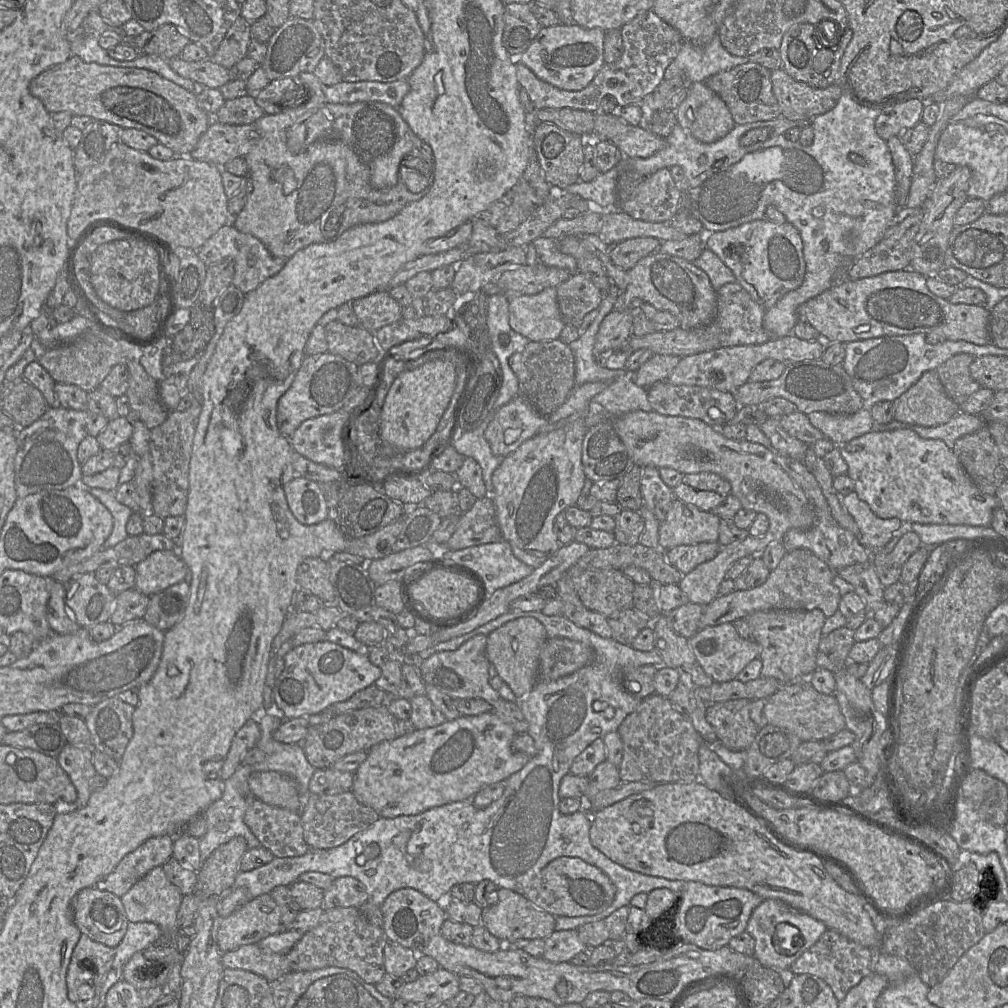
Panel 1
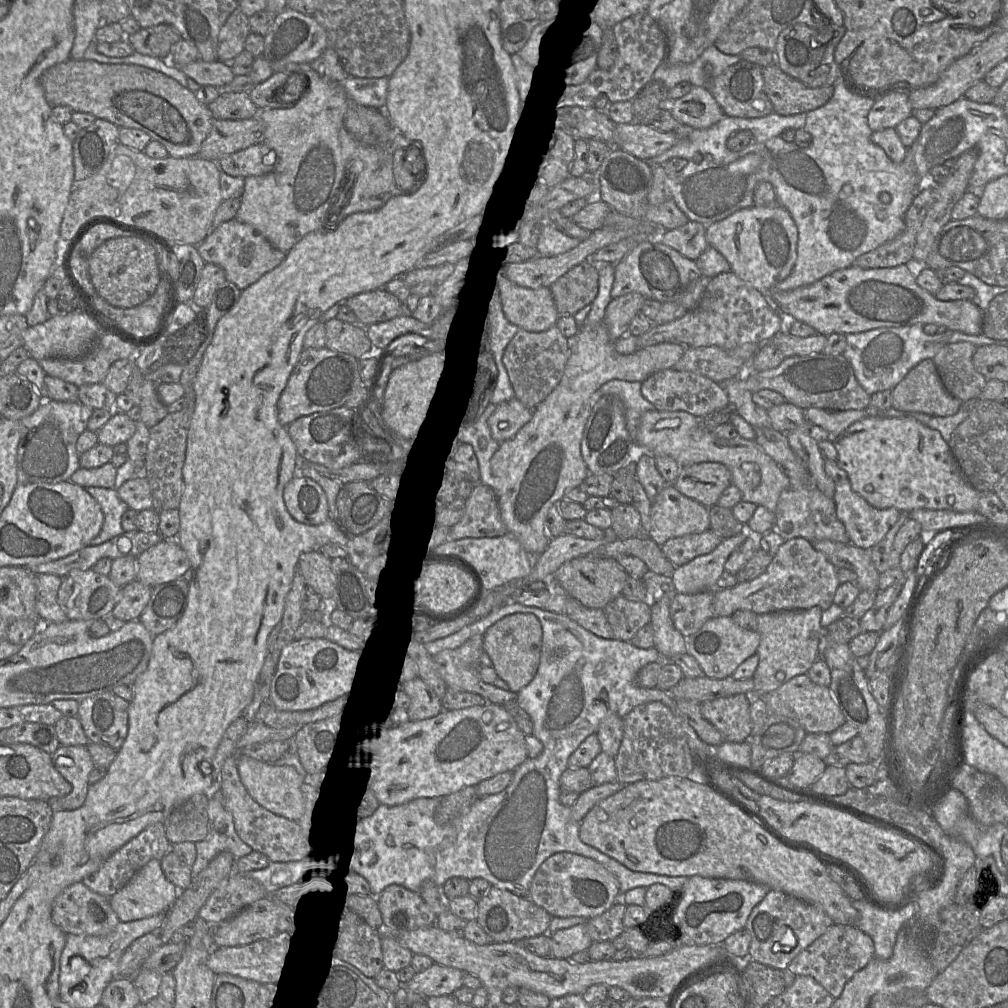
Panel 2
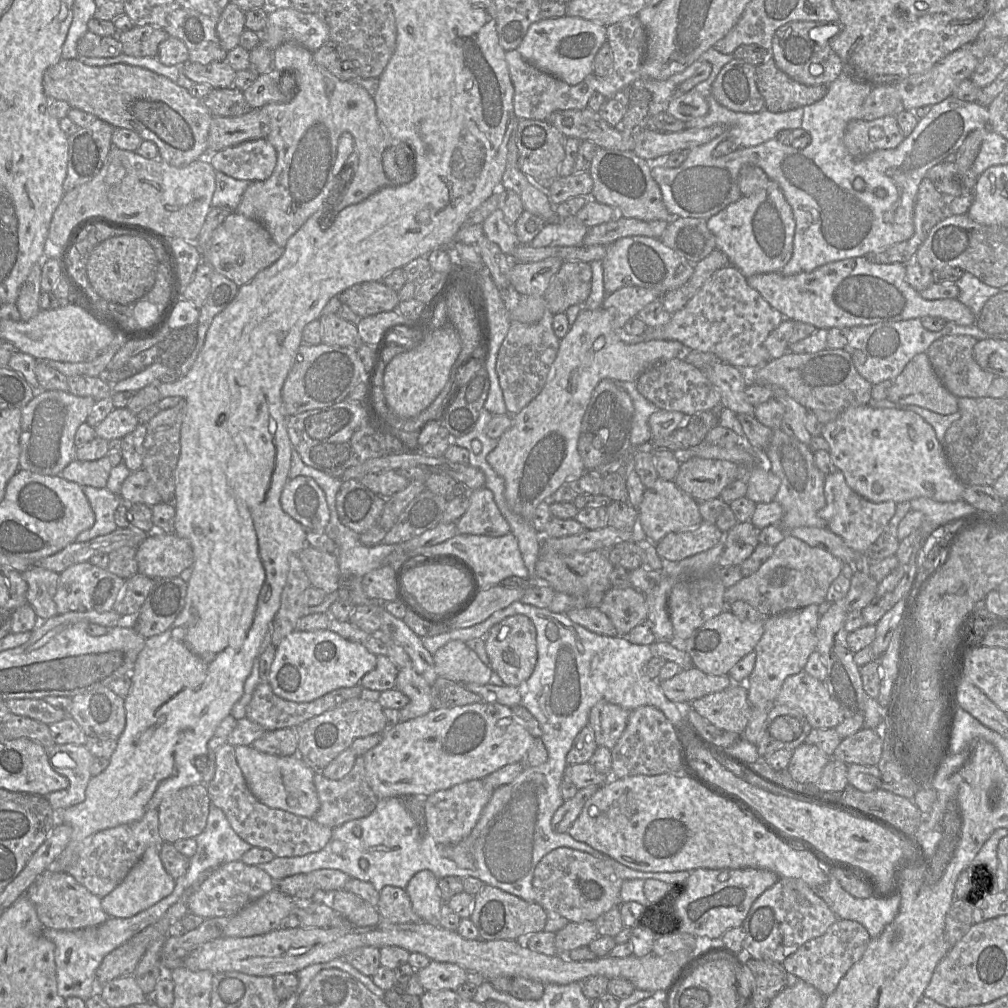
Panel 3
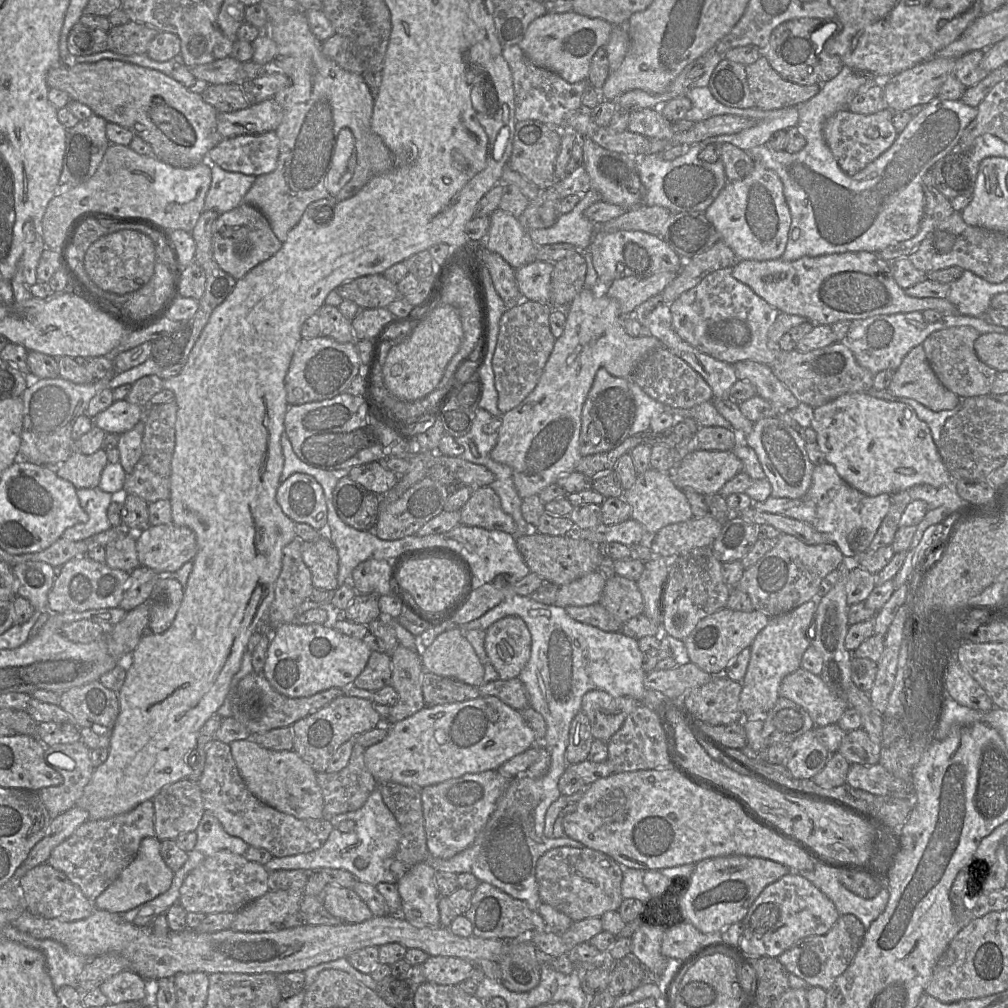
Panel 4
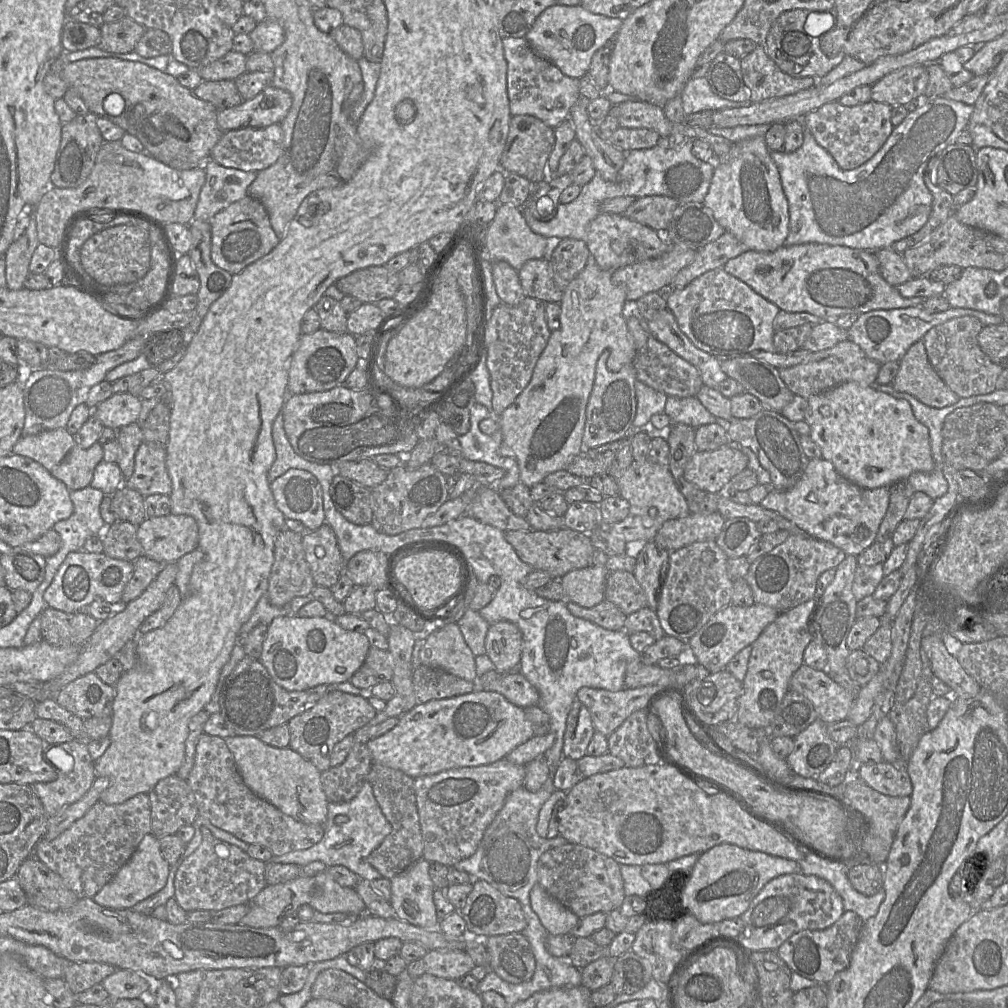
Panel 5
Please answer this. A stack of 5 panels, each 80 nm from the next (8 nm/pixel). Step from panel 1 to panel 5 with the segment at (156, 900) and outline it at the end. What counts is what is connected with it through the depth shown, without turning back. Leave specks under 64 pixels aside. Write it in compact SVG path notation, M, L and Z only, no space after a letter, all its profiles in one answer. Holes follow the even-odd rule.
M152 833L146 834L130 859L92 899L103 907L130 909L164 888L169 871L170 865L161 854L159 840Z

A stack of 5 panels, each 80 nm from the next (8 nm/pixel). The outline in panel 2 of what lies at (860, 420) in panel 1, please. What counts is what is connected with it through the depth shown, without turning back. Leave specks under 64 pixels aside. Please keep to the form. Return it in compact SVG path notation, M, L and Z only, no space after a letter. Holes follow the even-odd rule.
M808 408L805 417L809 423L820 426L831 435L838 435L850 425L868 416L863 410L828 411L820 408Z

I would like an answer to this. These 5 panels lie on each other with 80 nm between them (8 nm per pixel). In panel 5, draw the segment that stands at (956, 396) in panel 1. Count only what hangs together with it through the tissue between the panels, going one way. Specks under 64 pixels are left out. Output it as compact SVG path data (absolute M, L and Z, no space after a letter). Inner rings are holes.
M974 316L950 319L931 328L923 337L930 364L960 398L988 394L996 389L996 380L1003 368L992 362L978 344L983 325Z

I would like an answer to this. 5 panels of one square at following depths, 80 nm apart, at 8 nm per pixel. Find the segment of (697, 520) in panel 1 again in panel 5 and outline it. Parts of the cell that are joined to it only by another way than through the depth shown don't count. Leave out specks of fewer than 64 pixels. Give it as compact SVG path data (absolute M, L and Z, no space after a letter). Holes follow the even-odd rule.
M615 460L607 474L616 481L620 496L629 502L632 515L649 517L655 524L662 526L668 520L684 518L690 514L687 501L667 466L646 460L645 462L633 461L628 468L621 469Z

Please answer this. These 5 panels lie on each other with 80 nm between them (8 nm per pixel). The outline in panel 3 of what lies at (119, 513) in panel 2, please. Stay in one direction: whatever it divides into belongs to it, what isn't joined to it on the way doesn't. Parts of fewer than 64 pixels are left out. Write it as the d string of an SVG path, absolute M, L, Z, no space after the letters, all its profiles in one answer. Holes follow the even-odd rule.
M81 486L90 506L95 514L95 523L90 528L81 532L76 542L90 541L98 536L115 531L118 526L114 520L116 509L124 502L120 495L113 494L105 488Z

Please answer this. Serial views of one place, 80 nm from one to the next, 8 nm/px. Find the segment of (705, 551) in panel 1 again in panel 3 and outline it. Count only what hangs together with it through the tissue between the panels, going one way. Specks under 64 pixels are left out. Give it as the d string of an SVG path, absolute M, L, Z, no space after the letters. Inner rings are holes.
M703 521L692 530L667 534L655 546L658 555L671 565L713 548L723 541L724 534L717 526Z

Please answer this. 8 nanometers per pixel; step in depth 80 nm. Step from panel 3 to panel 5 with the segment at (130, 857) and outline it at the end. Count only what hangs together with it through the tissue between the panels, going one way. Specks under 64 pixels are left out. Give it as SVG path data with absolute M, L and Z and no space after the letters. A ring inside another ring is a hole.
M137 794L115 805L99 800L57 838L42 838L32 856L59 874L65 885L79 898L93 898L130 859L143 837L149 833L152 829L148 794Z

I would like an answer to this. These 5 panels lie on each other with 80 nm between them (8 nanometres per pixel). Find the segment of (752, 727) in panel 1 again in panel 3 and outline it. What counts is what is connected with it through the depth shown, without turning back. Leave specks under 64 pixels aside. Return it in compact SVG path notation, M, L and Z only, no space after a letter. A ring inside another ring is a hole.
M746 682L736 683L723 691L698 698L690 705L717 728L740 735L743 734L752 712Z

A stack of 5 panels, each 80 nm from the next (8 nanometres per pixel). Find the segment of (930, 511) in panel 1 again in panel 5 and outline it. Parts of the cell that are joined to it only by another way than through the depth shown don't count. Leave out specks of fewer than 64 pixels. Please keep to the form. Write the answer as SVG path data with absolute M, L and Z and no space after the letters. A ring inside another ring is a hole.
M845 382L812 395L807 401L804 420L810 426L810 437L821 449L822 458L830 461L848 481L866 489L890 487L900 480L907 480L914 472L930 472L934 469L929 429L915 418L907 400L895 398L872 386Z

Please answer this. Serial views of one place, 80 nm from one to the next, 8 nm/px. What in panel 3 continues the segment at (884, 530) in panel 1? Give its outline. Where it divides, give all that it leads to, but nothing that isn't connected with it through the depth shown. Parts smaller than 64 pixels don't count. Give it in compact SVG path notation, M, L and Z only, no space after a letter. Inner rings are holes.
M839 470L825 475L824 493L826 505L819 511L819 516L827 522L827 529L843 538L851 549L859 553L866 553L884 531L896 511L894 501L874 503L856 493L846 483L843 473Z

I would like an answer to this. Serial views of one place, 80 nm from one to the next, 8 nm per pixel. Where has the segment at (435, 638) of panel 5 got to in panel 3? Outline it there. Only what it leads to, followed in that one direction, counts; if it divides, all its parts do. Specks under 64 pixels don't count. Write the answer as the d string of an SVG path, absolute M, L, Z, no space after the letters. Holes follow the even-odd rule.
M452 640L439 648L433 654L435 671L439 677L454 681L456 683L475 683L478 685L488 684L492 669L486 666L478 658L477 654L460 640Z

